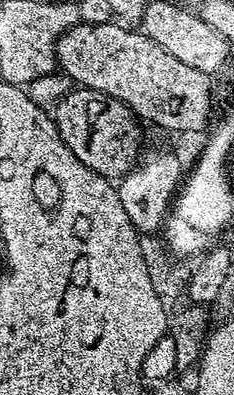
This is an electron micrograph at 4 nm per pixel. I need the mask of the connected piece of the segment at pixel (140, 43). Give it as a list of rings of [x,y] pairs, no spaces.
[[[113,22],[74,25],[56,43],[56,56],[59,71],[69,76],[79,87],[106,94],[126,105],[137,117],[145,116],[146,119],[153,120],[166,130],[172,124],[172,96],[180,96],[180,92],[184,90],[184,82],[172,84],[172,80],[186,80],[186,96],[190,94],[200,96],[200,102],[202,102],[202,94],[207,94],[207,81],[204,80],[202,70],[194,70],[194,66],[186,66],[186,62],[180,62],[178,58],[174,58],[174,54],[162,50],[162,46],[158,46],[158,42],[144,35],[143,31],[123,29]]]

